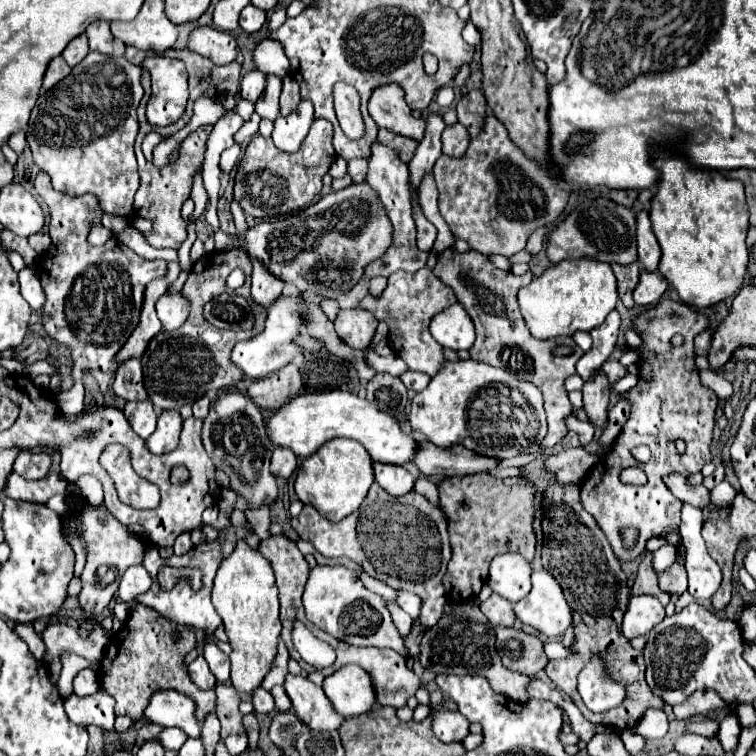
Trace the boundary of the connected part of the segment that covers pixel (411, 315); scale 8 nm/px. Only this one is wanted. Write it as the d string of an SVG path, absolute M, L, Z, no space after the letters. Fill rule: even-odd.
M423 267L421 271L415 273L405 273L405 271L393 273L389 277L387 289L379 297L373 297L369 293L367 297L363 297L359 307L371 311L379 321L385 321L389 325L389 343L395 355L401 357L411 371L421 371L433 377L441 367L443 353L441 345L429 333L429 323L435 313L443 311L455 301L457 299L453 289L443 285L443 281L437 275L433 275L429 267Z

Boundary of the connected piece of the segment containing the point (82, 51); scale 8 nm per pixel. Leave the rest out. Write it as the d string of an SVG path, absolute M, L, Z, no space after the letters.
M79 35L75 37L63 51L63 59L69 63L69 67L75 67L85 55L89 53L89 45L87 45L87 37L85 35Z

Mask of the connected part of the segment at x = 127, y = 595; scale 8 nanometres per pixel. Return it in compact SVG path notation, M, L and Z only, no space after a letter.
M143 565L131 566L121 577L119 599L131 603L139 593L145 593L151 587L151 577Z

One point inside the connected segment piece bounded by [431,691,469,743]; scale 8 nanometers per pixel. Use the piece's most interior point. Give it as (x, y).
(449, 726)

